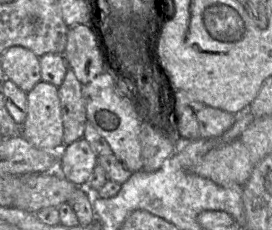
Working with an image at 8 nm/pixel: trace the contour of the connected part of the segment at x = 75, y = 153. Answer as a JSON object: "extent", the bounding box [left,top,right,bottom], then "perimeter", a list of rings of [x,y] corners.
{"extent":[61,139,98,187],"perimeter":[[[78,139],[66,146],[61,158],[61,173],[68,181],[78,187],[85,187],[94,167],[97,165],[98,155],[84,139]]]}

